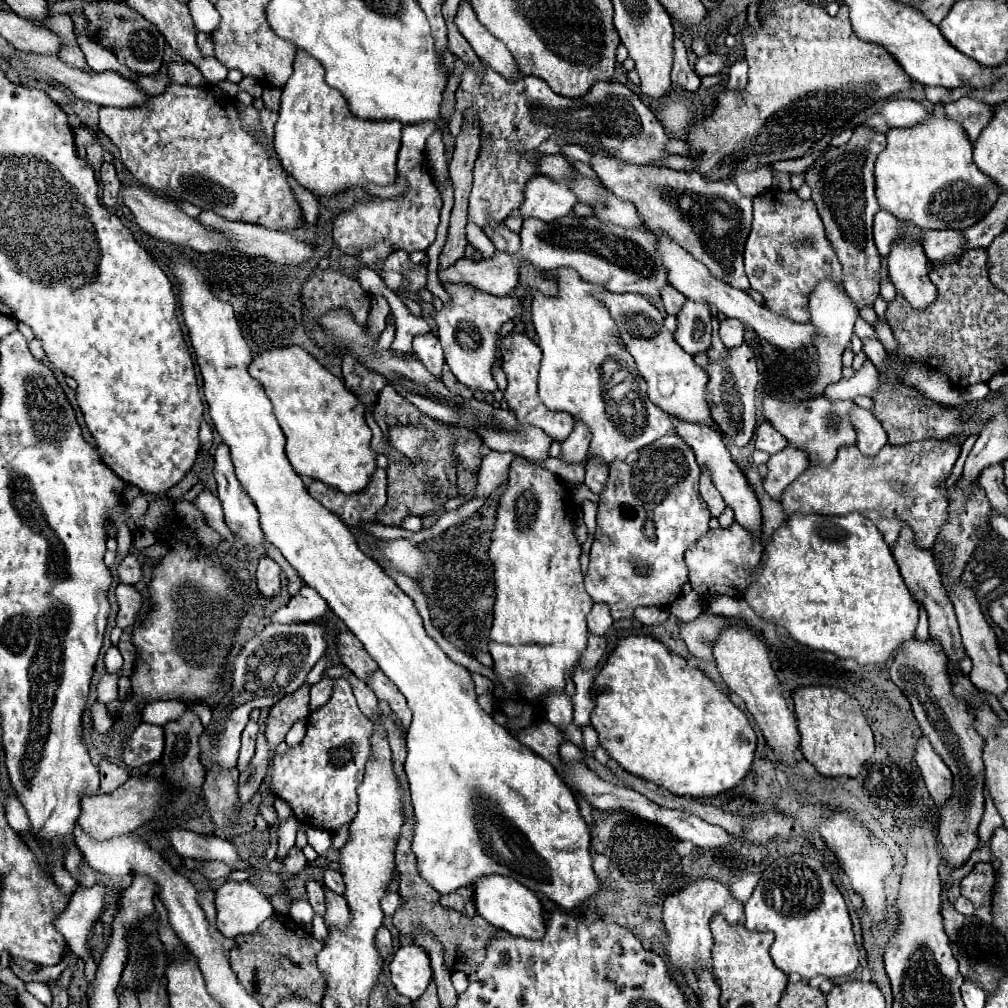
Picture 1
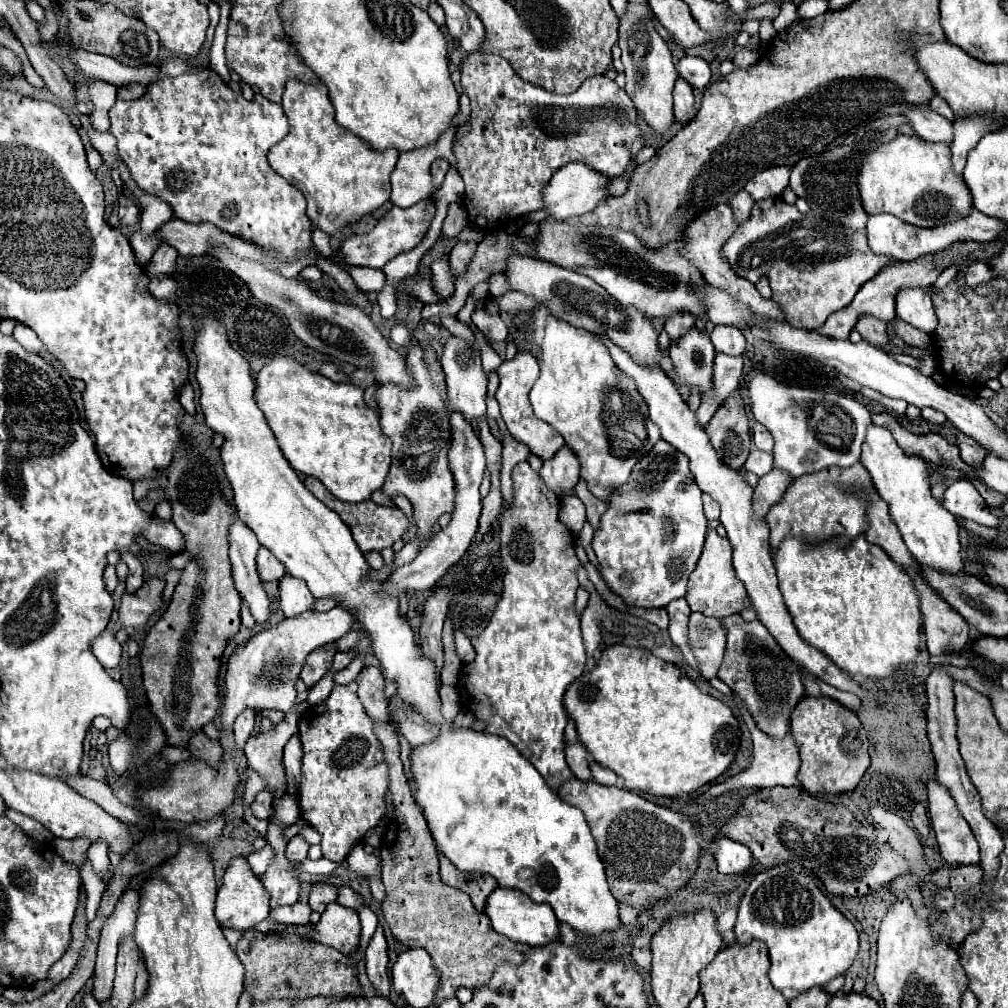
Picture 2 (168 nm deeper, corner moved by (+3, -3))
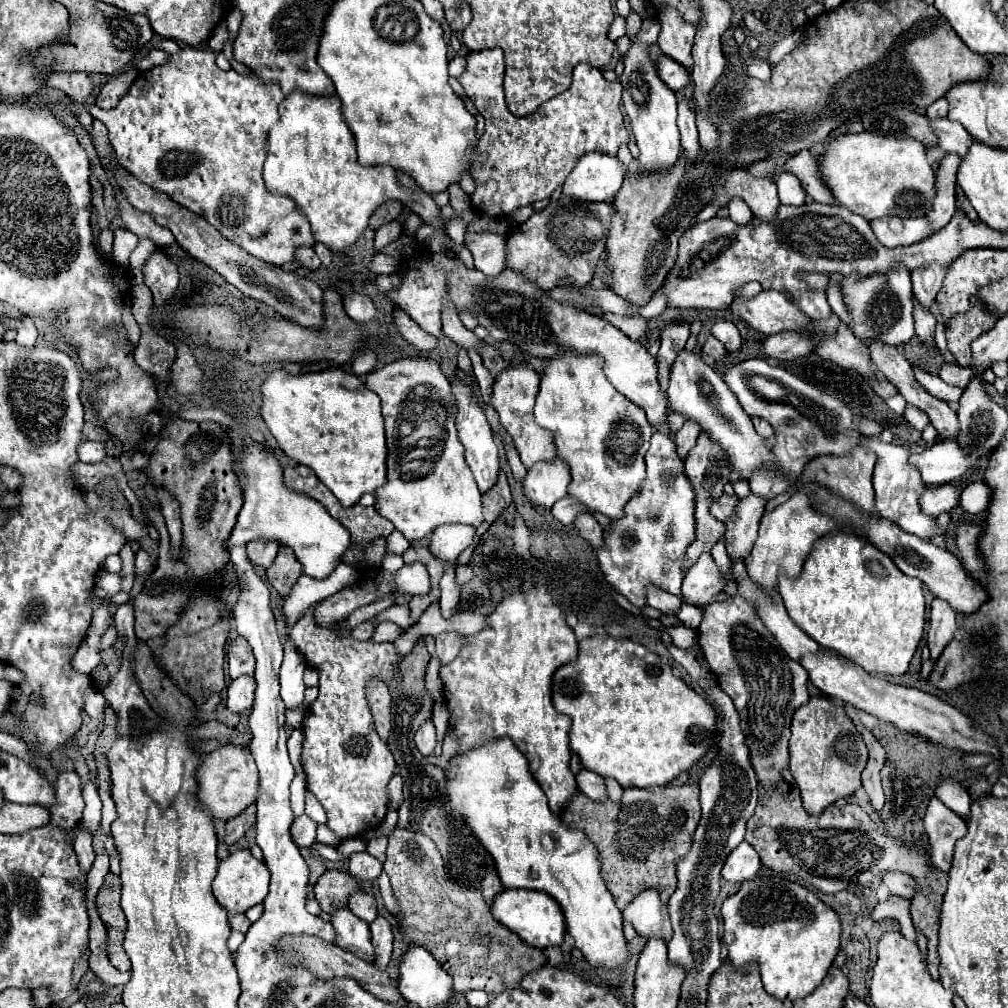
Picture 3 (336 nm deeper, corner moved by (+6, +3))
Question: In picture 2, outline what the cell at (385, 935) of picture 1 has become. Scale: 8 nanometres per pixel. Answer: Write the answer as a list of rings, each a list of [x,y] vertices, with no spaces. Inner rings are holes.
[[[377,927],[375,935],[371,937],[367,949],[365,949],[365,965],[367,965],[367,975],[373,987],[379,991],[381,997],[389,997],[389,973],[387,973],[387,941],[383,935],[383,929]]]

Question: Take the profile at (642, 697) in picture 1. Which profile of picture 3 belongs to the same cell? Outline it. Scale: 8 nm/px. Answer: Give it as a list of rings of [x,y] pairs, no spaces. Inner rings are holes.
[[[592,635],[582,641],[578,641],[578,659],[572,663],[566,663],[558,667],[552,675],[552,703],[558,713],[564,713],[572,719],[570,727],[570,749],[580,757],[580,763],[584,769],[594,771],[602,777],[616,779],[624,789],[626,787],[656,787],[656,785],[668,785],[672,783],[682,771],[688,771],[698,759],[704,757],[708,747],[716,741],[716,713],[710,703],[706,703],[696,691],[692,691],[682,679],[672,675],[672,669],[668,663],[664,663],[656,653],[644,649],[638,643],[632,643],[628,639],[616,639],[610,635]]]

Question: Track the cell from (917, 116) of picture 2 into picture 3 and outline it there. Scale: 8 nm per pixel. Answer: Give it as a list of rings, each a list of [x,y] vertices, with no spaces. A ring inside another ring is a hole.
[[[938,119],[938,121],[930,121],[930,125],[936,131],[938,143],[946,153],[956,153],[964,157],[970,145],[974,143],[974,137],[958,123],[952,123],[948,119]]]

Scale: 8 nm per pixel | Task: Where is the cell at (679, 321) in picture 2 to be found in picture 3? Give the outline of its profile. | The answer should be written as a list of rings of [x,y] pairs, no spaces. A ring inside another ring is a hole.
[[[670,325],[664,329],[662,333],[662,345],[660,345],[660,351],[658,351],[658,361],[664,361],[666,367],[670,369],[676,355],[684,349],[686,341],[690,337],[690,331],[688,331],[688,325]]]

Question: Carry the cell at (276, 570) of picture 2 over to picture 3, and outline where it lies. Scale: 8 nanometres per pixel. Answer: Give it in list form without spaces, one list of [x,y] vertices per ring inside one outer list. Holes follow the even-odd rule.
[[[256,539],[256,541],[250,541],[246,545],[246,553],[248,553],[248,559],[252,563],[268,569],[274,563],[274,557],[278,553],[278,543],[264,541],[264,539]]]

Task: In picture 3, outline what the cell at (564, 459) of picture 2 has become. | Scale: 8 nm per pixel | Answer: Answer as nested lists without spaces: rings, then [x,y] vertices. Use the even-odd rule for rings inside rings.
[[[540,461],[534,469],[528,469],[526,479],[522,481],[524,497],[532,507],[550,509],[558,499],[568,495],[570,471],[562,461],[544,463]]]

